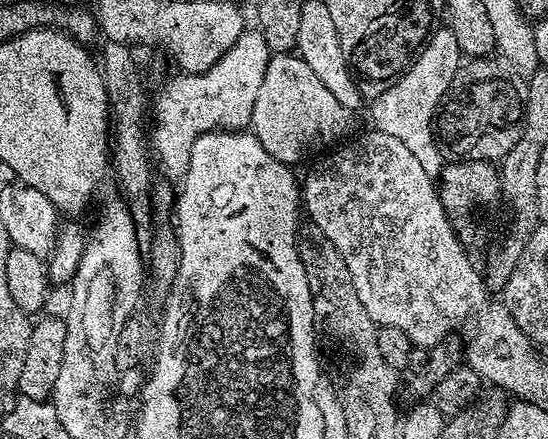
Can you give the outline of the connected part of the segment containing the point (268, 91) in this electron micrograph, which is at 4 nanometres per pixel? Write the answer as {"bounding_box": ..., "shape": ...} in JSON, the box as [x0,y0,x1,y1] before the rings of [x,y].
{"bounding_box":[258,53,350,163],"shape":[[[278,53],[270,57],[258,105],[258,136],[262,147],[266,147],[274,159],[285,163],[302,160],[319,145],[331,146],[339,142],[339,137],[348,129],[350,110],[342,107],[342,103],[330,95],[322,79],[318,79],[318,75],[306,67],[299,55]]]}

